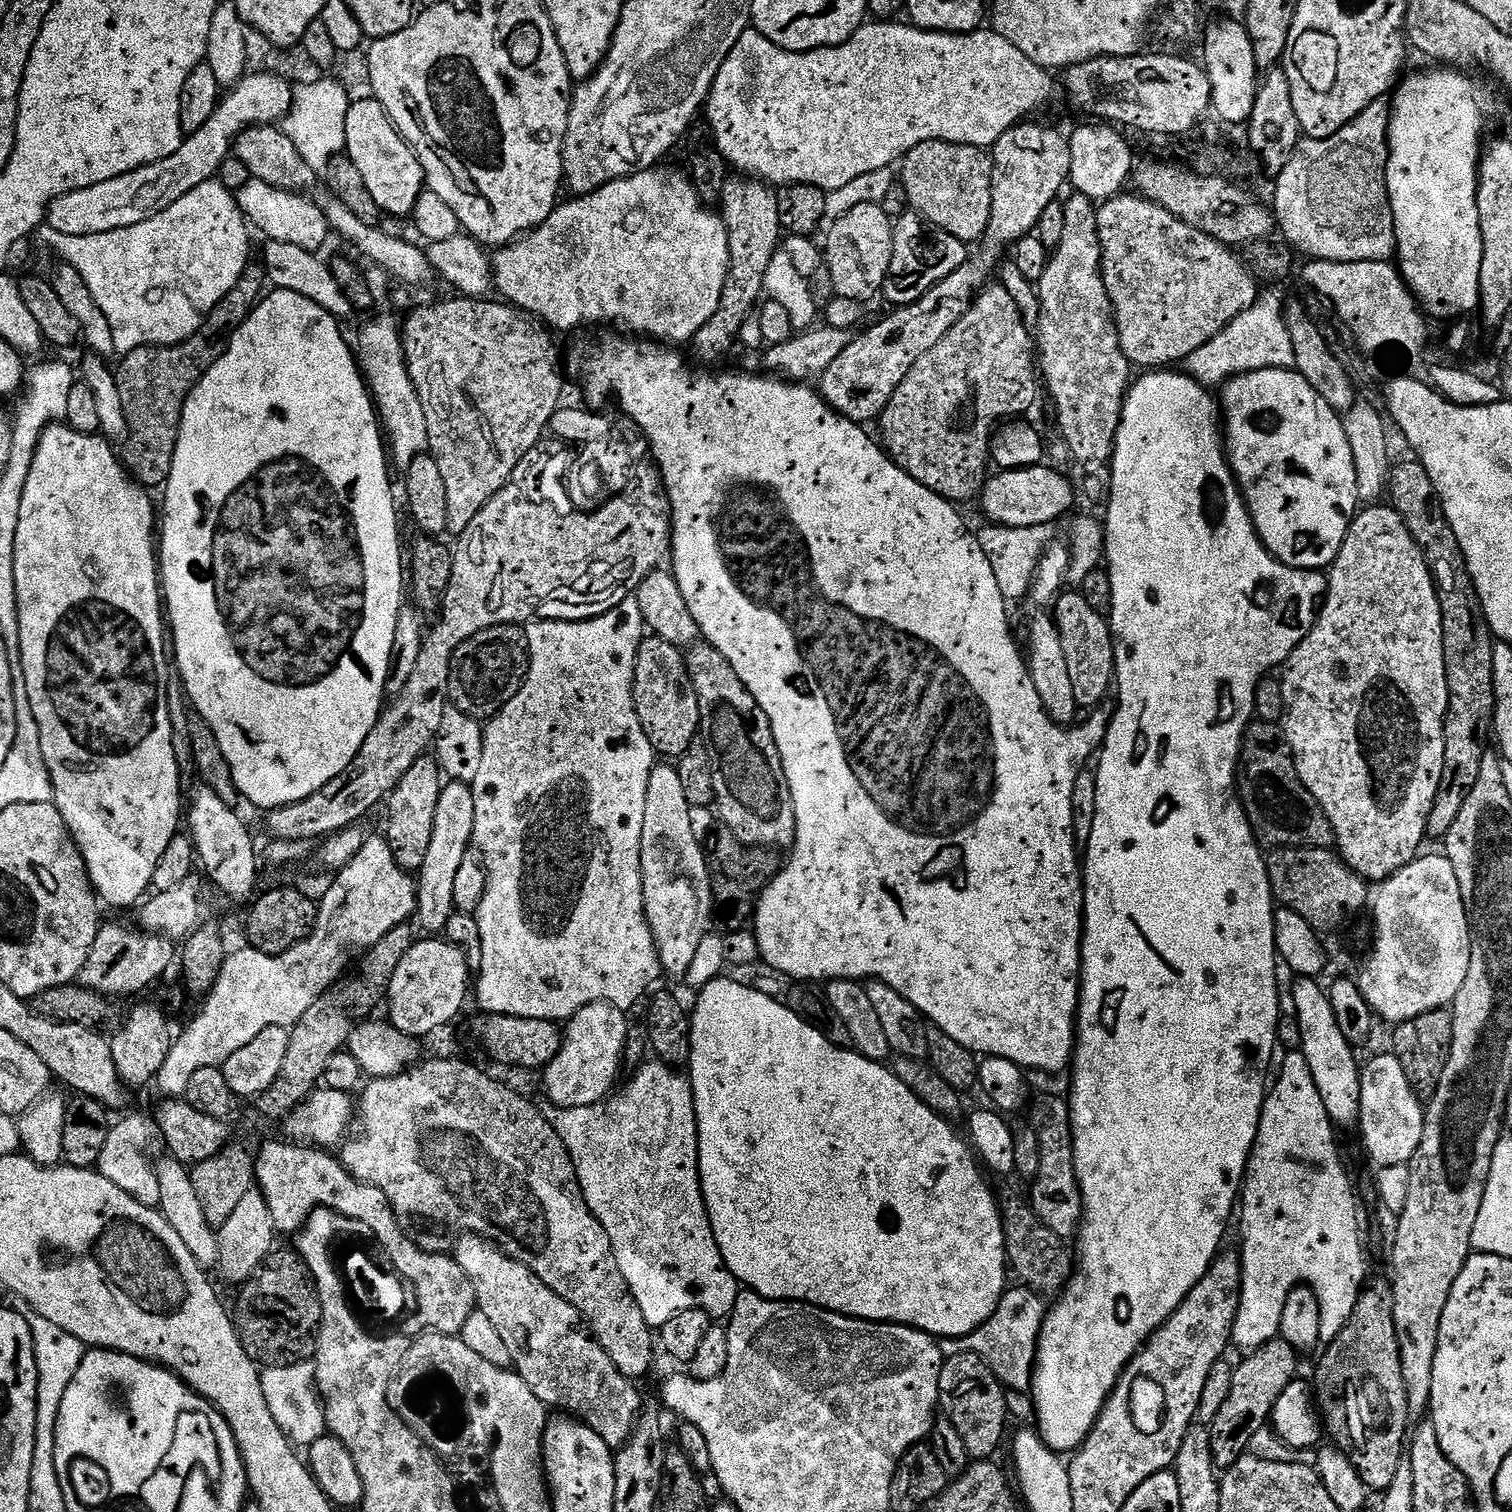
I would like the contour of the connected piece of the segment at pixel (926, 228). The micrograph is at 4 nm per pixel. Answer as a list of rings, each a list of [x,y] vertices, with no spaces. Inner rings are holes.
[[[911,210],[905,212],[901,220],[895,221],[892,229],[890,270],[886,274],[882,289],[882,296],[892,306],[913,304],[920,300],[935,284],[961,268],[970,255],[969,245],[965,241],[954,238],[954,234],[946,234],[946,230],[935,228]]]

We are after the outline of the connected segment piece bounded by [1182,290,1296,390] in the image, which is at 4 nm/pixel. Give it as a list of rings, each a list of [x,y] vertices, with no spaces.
[[[1268,290],[1257,295],[1256,301],[1248,310],[1238,314],[1226,330],[1214,334],[1206,346],[1198,346],[1194,354],[1190,354],[1182,362],[1182,368],[1204,388],[1219,389],[1221,386],[1247,372],[1257,372],[1267,368],[1295,369],[1294,346],[1290,343],[1290,330],[1286,330],[1284,321],[1285,305],[1275,296],[1275,291]]]

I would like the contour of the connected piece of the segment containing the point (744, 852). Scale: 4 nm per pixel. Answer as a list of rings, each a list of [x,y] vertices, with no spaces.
[[[716,826],[708,833],[706,839],[706,855],[708,858],[708,873],[712,883],[712,898],[732,915],[736,924],[744,924],[753,919],[756,914],[756,903],[760,895],[782,867],[775,851],[767,848],[757,848],[742,843],[731,830],[723,826]]]

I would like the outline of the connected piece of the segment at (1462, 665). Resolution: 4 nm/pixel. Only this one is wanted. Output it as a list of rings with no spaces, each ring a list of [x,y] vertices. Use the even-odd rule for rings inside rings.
[[[1418,462],[1400,464],[1391,469],[1386,485],[1386,496],[1391,507],[1406,522],[1406,530],[1414,538],[1414,542],[1423,550],[1424,561],[1432,575],[1432,581],[1438,594],[1438,606],[1442,610],[1442,642],[1446,658],[1446,686],[1448,687],[1448,709],[1444,719],[1444,745],[1446,758],[1442,762],[1442,782],[1438,782],[1438,794],[1434,798],[1434,806],[1428,819],[1429,837],[1443,838],[1448,835],[1450,826],[1458,822],[1458,814],[1462,811],[1462,802],[1466,802],[1466,794],[1474,790],[1474,782],[1478,782],[1478,769],[1482,766],[1482,758],[1490,744],[1490,733],[1496,718],[1496,695],[1494,694],[1494,658],[1492,650],[1494,637],[1488,628],[1472,575],[1468,569],[1466,558],[1462,554],[1462,546],[1458,546],[1458,538],[1446,518],[1436,497],[1434,482],[1430,482],[1430,474]]]

